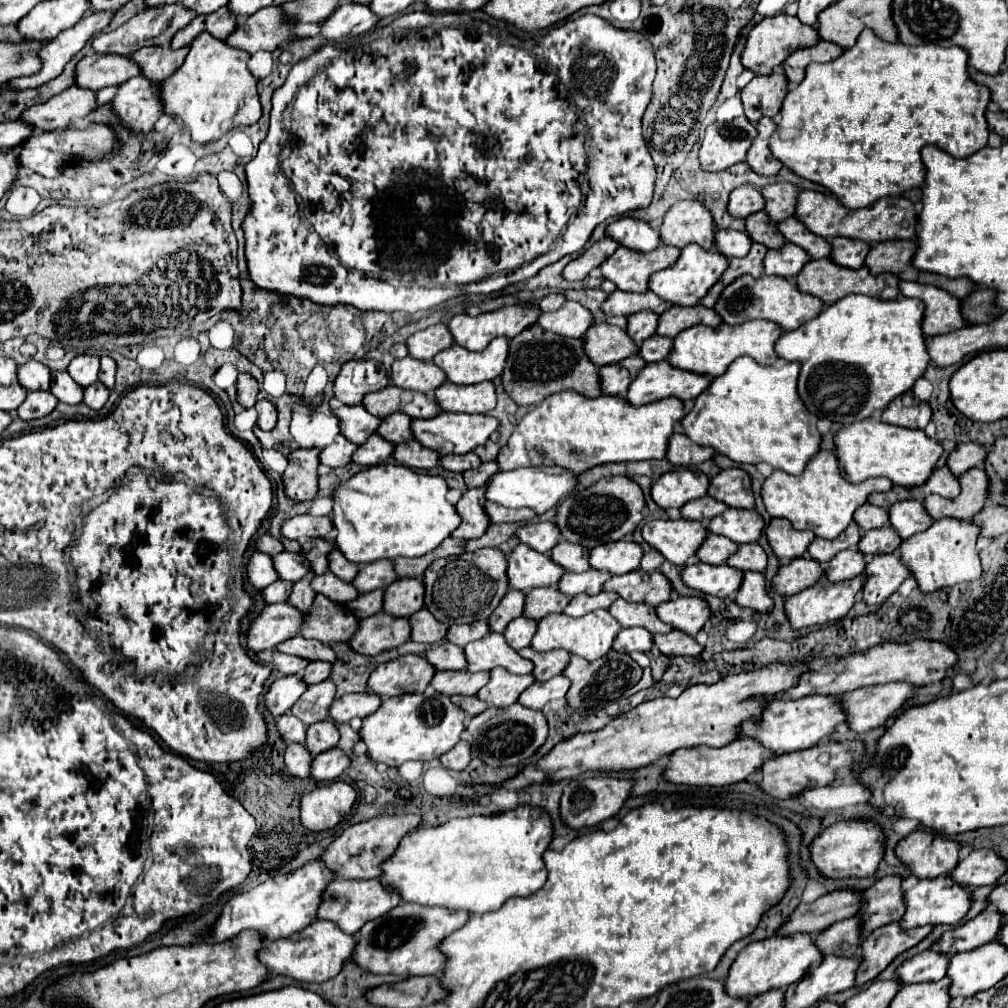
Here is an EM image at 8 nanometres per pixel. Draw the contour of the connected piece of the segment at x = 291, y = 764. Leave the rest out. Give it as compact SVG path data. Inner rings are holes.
M289 744L285 750L285 764L289 768L289 774L297 778L307 778L311 772L313 754L307 750L305 744Z

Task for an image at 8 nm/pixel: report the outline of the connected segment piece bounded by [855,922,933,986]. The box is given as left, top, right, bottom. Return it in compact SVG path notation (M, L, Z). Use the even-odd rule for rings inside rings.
M891 922L887 926L873 930L861 942L861 956L859 956L861 964L857 968L855 986L863 986L865 982L873 980L879 972L883 972L889 966L889 962L897 954L919 944L931 930L933 926L919 926L919 928L903 930L901 926L897 926L897 922Z

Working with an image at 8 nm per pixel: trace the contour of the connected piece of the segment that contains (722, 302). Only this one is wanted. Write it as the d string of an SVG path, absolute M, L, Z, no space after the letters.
M743 274L735 278L725 290L721 292L715 312L723 318L727 324L741 324L755 318L765 318L777 322L783 330L795 330L797 326L803 326L805 320L817 318L817 314L823 310L823 302L807 292L801 292L793 280L781 278L781 276L761 276L753 278L751 274Z

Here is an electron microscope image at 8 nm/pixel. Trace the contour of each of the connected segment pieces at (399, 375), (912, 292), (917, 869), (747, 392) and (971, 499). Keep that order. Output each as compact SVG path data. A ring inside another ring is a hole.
M407 356L393 362L391 378L395 386L429 394L429 392L435 392L445 382L447 376L431 360L417 360Z
M901 282L901 294L925 302L923 332L927 334L927 338L967 326L961 312L961 300L945 290L939 290L937 286L919 282Z
M927 830L911 832L895 848L897 858L917 878L947 876L959 860L959 844L933 836Z
M751 356L737 358L725 374L717 376L711 382L711 386L697 396L691 412L687 412L685 418L681 420L685 434L693 442L701 446L711 446L739 464L767 462L775 470L783 470L787 474L799 476L805 470L807 462L819 452L819 444L821 444L821 434L817 430L819 418L807 410L807 406L801 402L797 394L799 370L801 364L797 362L785 362L783 366L775 368L775 366L761 366Z
M971 468L963 476L959 476L961 494L957 498L943 498L937 494L931 494L925 498L927 512L939 520L939 518L963 518L971 520L981 508L985 506L989 498L989 478L983 468Z

